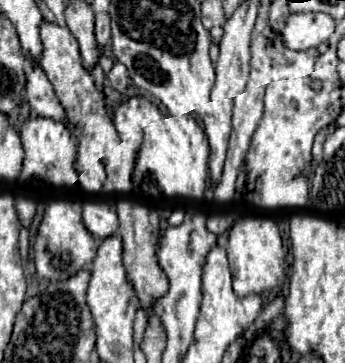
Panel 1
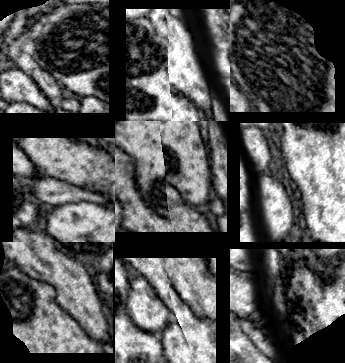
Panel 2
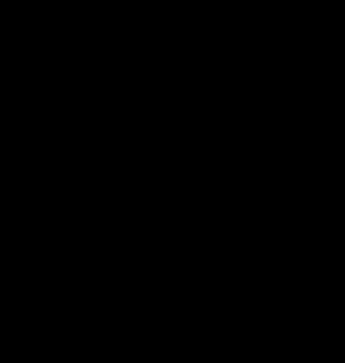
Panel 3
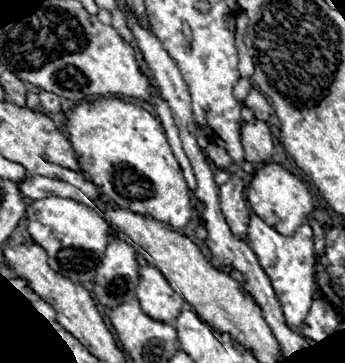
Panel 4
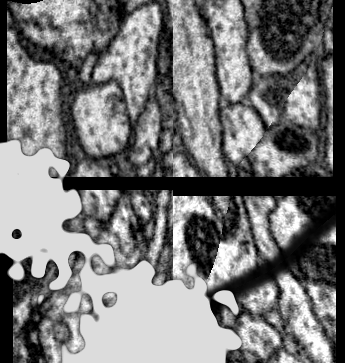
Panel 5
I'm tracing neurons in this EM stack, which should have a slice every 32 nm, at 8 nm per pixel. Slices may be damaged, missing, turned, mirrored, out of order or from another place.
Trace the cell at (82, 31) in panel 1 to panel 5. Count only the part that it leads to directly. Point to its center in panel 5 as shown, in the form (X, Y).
(260, 337)

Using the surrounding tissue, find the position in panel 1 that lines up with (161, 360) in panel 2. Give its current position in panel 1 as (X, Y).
(85, 269)

